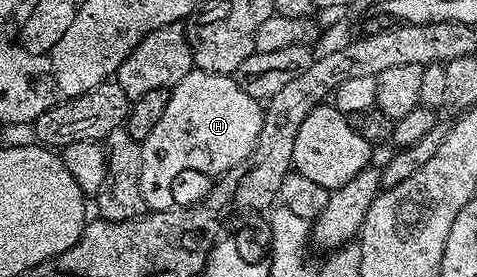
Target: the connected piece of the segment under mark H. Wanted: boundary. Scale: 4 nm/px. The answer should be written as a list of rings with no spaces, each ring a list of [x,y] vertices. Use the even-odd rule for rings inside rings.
[[[191,70],[170,91],[167,110],[159,125],[141,143],[141,192],[149,211],[167,211],[174,206],[173,186],[184,171],[220,177],[243,162],[255,149],[263,107],[243,89],[233,75]]]

